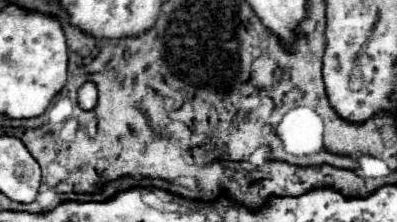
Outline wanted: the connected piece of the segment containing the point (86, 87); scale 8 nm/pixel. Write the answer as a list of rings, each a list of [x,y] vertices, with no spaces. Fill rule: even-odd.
[[[85,82],[77,92],[77,100],[79,100],[79,106],[83,110],[93,110],[95,104],[97,104],[97,84]]]

